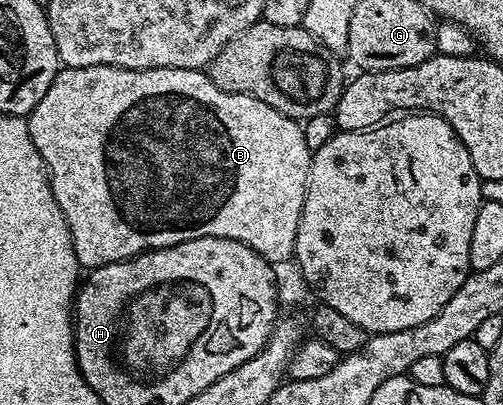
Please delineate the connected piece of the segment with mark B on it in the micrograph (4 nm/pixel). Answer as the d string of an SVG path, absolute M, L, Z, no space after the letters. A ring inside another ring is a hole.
M104 64L84 68L63 66L49 90L45 90L45 98L41 98L31 115L26 117L26 122L29 138L33 138L33 146L37 146L47 165L53 198L57 198L57 206L61 206L61 214L65 214L65 222L73 238L73 250L84 269L100 268L118 260L130 260L145 251L168 248L202 236L241 242L265 257L272 266L280 266L295 255L297 226L305 206L307 179L311 169L312 150L306 145L304 125L281 114L281 110L273 110L273 106L265 106L265 102L257 98L221 90L206 71L197 68L114 68Z

